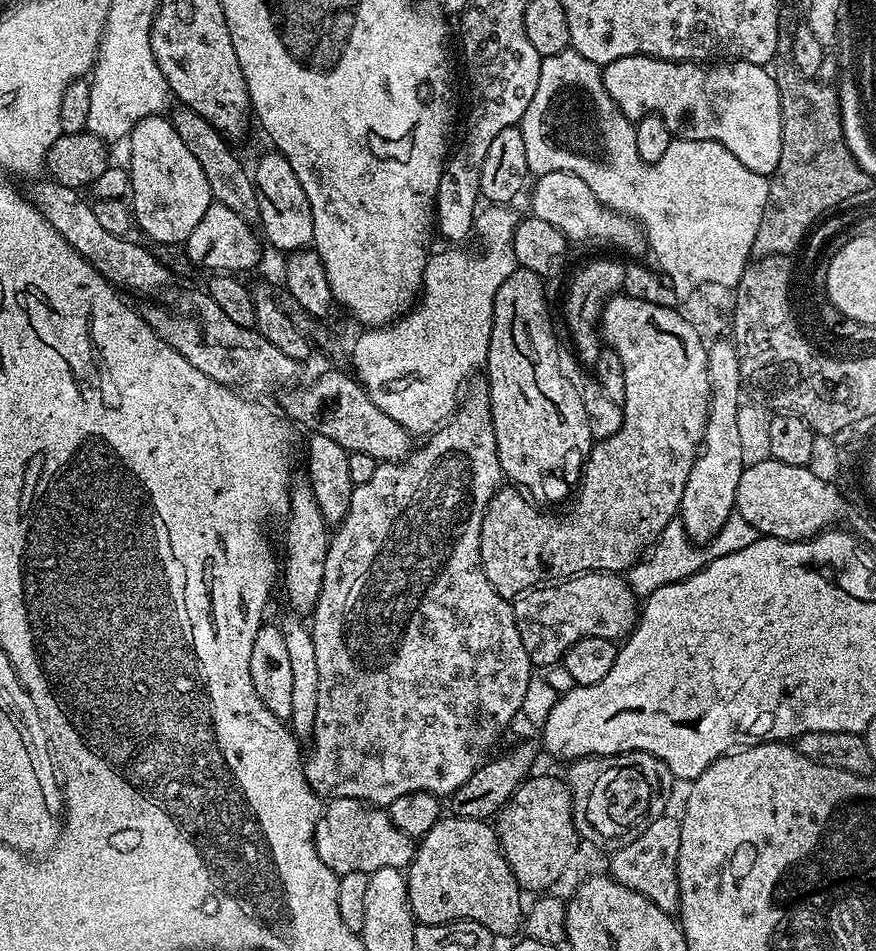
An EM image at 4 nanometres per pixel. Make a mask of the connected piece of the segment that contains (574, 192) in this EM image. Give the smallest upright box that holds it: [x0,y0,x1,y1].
[531,170,646,258]

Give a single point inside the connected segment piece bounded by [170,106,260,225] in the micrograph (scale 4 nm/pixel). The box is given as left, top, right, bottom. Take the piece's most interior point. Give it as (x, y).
(231, 185)

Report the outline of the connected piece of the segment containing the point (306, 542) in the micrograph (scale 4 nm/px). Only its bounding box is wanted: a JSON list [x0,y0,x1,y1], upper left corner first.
[282,482,330,614]

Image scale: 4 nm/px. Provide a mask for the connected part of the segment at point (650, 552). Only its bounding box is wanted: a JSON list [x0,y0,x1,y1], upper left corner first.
[626,514,758,598]

